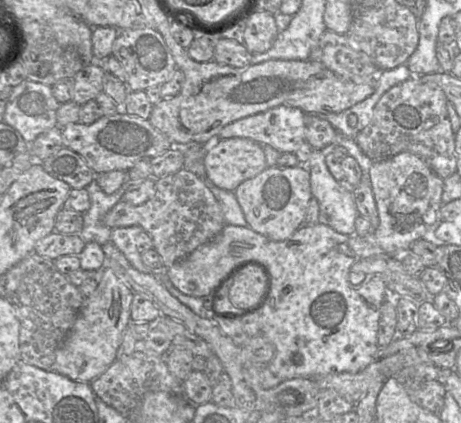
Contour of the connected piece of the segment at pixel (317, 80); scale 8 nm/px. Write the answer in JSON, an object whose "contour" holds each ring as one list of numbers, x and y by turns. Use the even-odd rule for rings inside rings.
{"contour":[[166,30,166,36,159,32,169,48,176,68,184,73,185,81,180,93,174,98,162,99,153,106,148,121,159,131,166,134,175,144,206,143,226,125,241,118,258,114,278,106,291,106,301,109,305,114,326,115,343,112,363,101,374,92,374,86,358,84,342,78,322,64,312,60,268,60,247,67,231,67,216,61,196,62,187,49,180,46]]}

